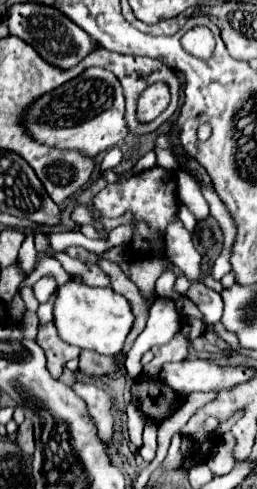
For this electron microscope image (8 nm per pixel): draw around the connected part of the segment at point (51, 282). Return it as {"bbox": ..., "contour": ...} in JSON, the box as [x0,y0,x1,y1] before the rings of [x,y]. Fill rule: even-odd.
{"bbox":[34,276,56,302],"contour":[[[44,276],[34,284],[34,294],[38,298],[38,302],[46,302],[50,298],[50,294],[56,290],[56,280],[54,276]]]}

